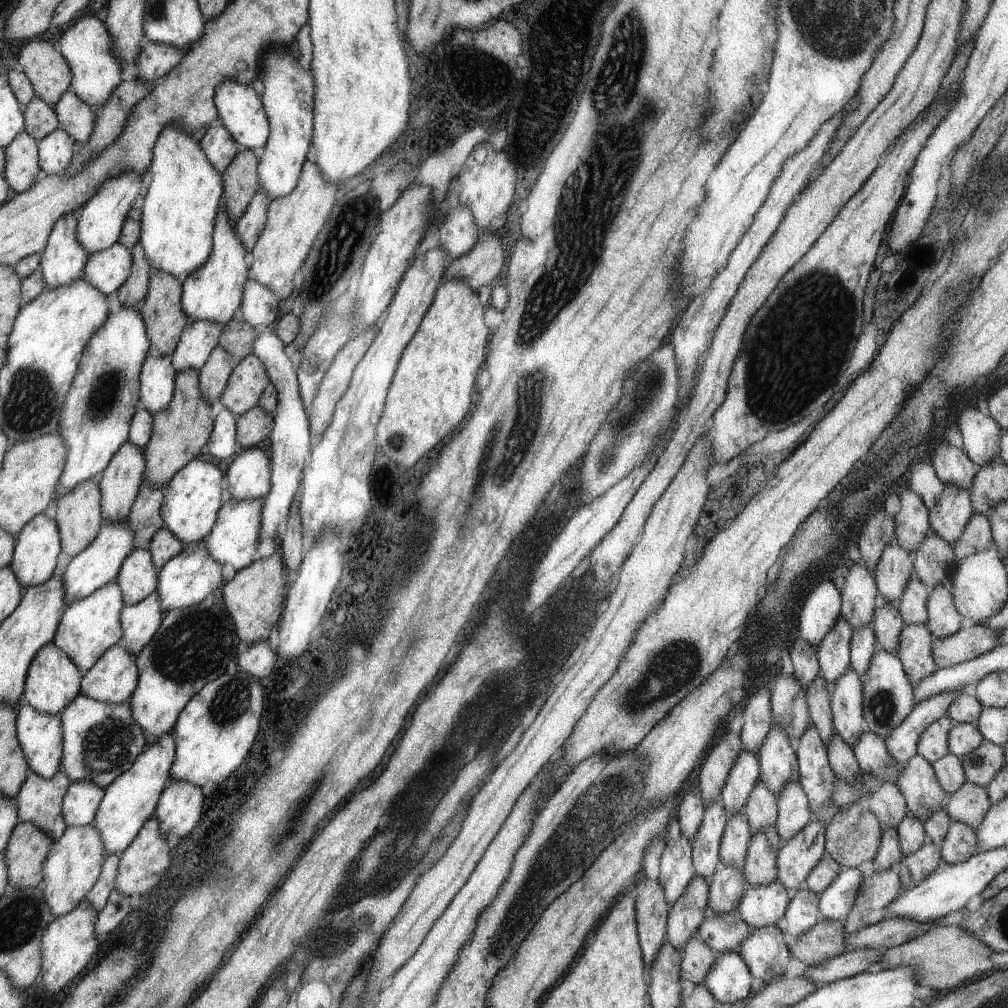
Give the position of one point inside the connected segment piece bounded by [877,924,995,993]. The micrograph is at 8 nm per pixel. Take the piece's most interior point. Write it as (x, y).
(947, 957)

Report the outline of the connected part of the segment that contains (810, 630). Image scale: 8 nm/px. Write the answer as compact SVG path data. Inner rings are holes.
M831 581L820 582L804 598L798 612L798 630L804 644L817 648L841 618L841 592Z

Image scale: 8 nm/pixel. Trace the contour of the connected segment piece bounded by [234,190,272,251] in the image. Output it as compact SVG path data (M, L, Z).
M260 190L254 196L245 215L234 223L237 236L240 238L242 244L245 245L245 248L248 248L250 251L254 249L258 238L262 235L264 228L266 228L266 212L271 202L268 194L264 194Z

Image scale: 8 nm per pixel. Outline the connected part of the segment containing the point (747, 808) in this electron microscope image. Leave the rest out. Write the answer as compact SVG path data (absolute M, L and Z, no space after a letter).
M760 782L752 789L748 802L741 810L744 820L751 828L752 836L769 826L776 826L778 818L777 796Z

